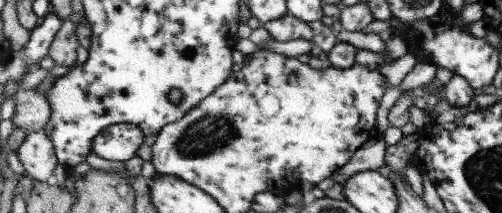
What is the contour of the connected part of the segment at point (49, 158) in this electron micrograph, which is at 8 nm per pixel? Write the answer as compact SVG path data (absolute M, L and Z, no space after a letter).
M39 131L28 135L17 154L24 170L33 179L53 182L53 170L59 162L54 142L47 133Z

